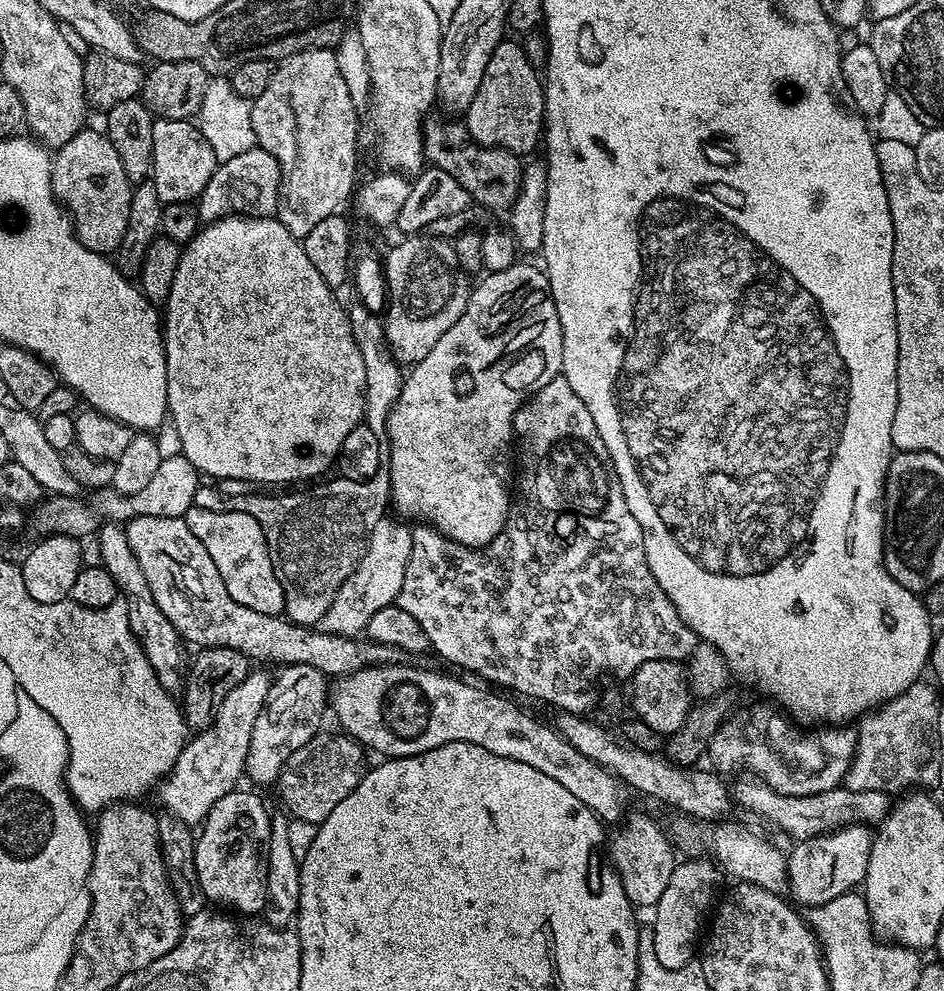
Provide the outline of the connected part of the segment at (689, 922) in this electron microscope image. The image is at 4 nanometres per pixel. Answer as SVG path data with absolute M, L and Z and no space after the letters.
M681 863L676 871L670 874L666 890L662 890L662 898L658 898L654 906L656 917L652 920L652 956L660 968L678 970L687 968L693 963L692 935L696 932L696 919L699 918L700 911L708 900L707 884L711 880L711 874L700 864L691 868L690 865Z

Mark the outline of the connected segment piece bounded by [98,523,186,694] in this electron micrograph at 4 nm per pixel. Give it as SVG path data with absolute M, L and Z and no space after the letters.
M119 523L100 525L100 560L99 563L114 578L117 593L128 603L128 621L140 647L147 656L151 668L164 689L172 694L177 693L185 681L186 660L182 658L183 641L174 629L170 618L158 610L158 602L154 602L154 594L150 594L150 586L142 575L142 566L138 566L138 558L134 558L134 550L130 550L130 542L126 538L123 527Z

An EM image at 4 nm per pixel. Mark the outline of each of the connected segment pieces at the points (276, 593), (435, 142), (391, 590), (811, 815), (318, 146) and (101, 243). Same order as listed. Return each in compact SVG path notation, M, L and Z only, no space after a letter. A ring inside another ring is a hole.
M191 507L183 517L194 538L206 546L206 554L214 558L214 566L218 566L218 574L222 574L222 582L226 582L226 590L230 590L234 602L242 602L242 606L258 610L258 614L278 616L283 613L282 586L274 574L262 526L258 526L250 514Z
M429 115L422 124L425 161L433 168L446 170L450 178L462 182L469 197L481 209L482 207L493 208L501 214L507 213L520 193L520 183L524 177L521 157L515 156L505 148L482 146L469 134L467 123L460 121L459 124L456 121L459 119L445 118L443 115L431 116ZM443 118L448 120L443 120Z
M385 518L378 522L378 526L374 526L368 535L364 557L334 594L330 610L326 610L319 622L319 627L331 636L359 637L378 610L396 604L396 595L402 590L402 578L406 574L406 562L412 549L412 528L396 520Z
M745 781L731 787L730 796L733 803L748 813L766 820L797 841L832 832L847 824L877 825L884 820L892 804L887 793L876 790L851 791L845 786L839 786L821 794L782 795L757 781Z
M311 48L279 61L278 67L273 71L270 78L270 86L266 86L266 90L262 90L262 94L258 94L258 98L251 101L251 106L256 143L262 150L269 152L280 167L280 193L278 194L278 206L274 213L275 219L280 220L282 226L286 226L286 230L290 230L290 234L294 234L297 238L303 238L306 234L310 234L310 230L314 230L314 226L318 226L318 222L322 222L322 218L337 215L341 211L340 207L347 200L349 203L350 197L358 184L358 181L356 182L356 139L360 136L360 124L356 121L358 111L350 100L345 79L342 78L341 71L338 70L338 58L335 51L331 48Z
M85 126L78 135L70 138L70 142L55 149L52 160L52 192L60 201L60 207L71 216L72 229L76 231L76 237L82 242L82 246L101 254L112 254L116 247L123 245L133 189L133 184L126 178L126 170L122 170L118 150L114 150L103 131L95 132L91 126Z

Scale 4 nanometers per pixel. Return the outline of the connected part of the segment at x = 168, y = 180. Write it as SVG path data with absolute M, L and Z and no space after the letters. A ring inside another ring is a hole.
M153 119L152 133L154 150L150 181L161 204L186 204L195 201L202 190L206 190L206 182L210 182L218 163L210 142L206 142L199 127L191 119Z

